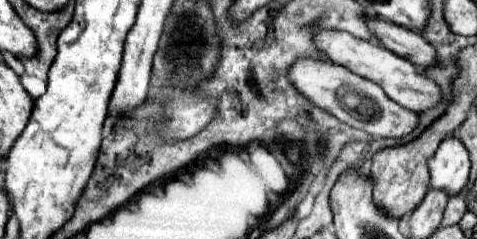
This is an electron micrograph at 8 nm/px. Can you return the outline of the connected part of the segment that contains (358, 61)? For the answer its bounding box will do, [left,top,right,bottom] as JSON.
[313,30,441,112]

